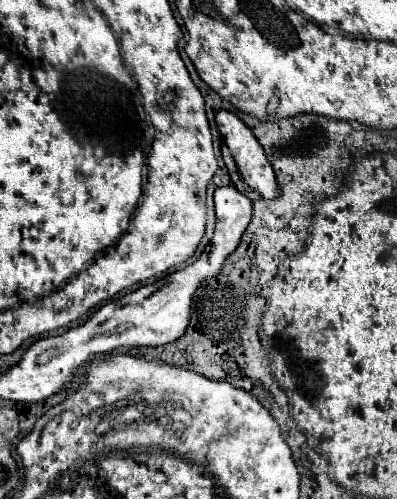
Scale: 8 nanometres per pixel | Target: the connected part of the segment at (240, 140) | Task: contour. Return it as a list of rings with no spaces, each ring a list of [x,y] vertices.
[[[221,110],[217,114],[217,128],[225,140],[225,146],[229,148],[229,154],[231,154],[235,166],[237,166],[237,172],[235,172],[237,176],[233,176],[235,188],[253,202],[261,200],[261,198],[273,200],[273,196],[277,196],[277,192],[279,192],[277,182],[275,182],[275,174],[271,168],[271,162],[267,160],[267,156],[265,156],[261,144],[255,140],[253,132],[233,112],[225,112],[225,110]]]

